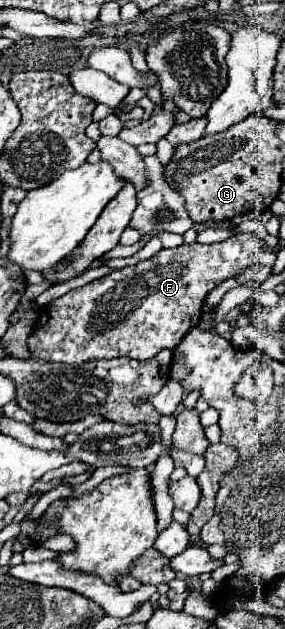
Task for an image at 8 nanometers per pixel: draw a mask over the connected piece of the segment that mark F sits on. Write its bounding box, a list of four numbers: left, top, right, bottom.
[27,232,259,364]

